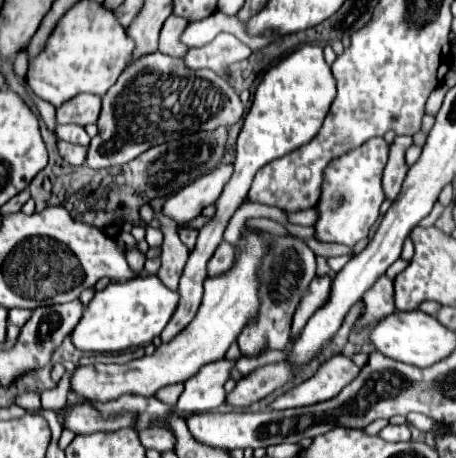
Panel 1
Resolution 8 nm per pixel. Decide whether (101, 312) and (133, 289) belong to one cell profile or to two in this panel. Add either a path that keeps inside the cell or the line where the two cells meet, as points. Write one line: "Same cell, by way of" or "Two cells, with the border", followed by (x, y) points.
Same cell, by way of (102, 313)

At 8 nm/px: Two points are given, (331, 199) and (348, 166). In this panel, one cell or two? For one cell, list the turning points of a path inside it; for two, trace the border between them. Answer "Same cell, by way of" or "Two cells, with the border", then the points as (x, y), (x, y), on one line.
Same cell, by way of (338, 179)

